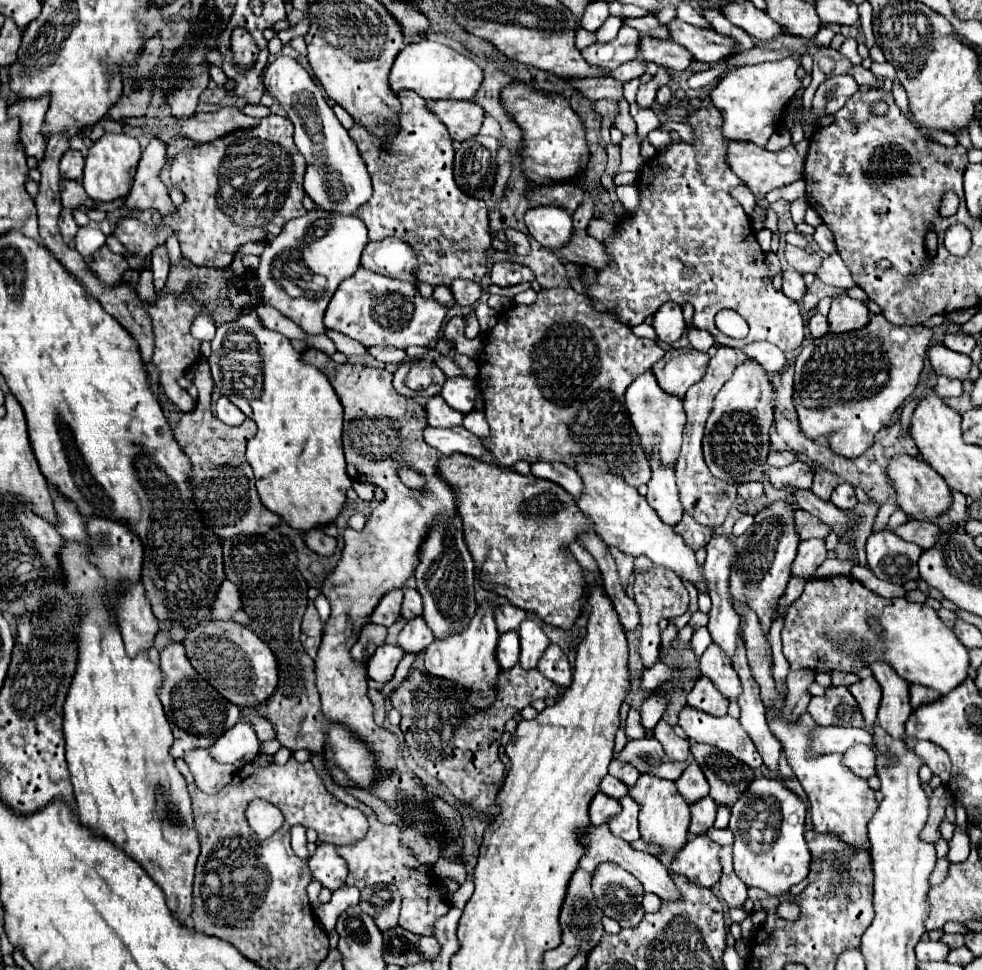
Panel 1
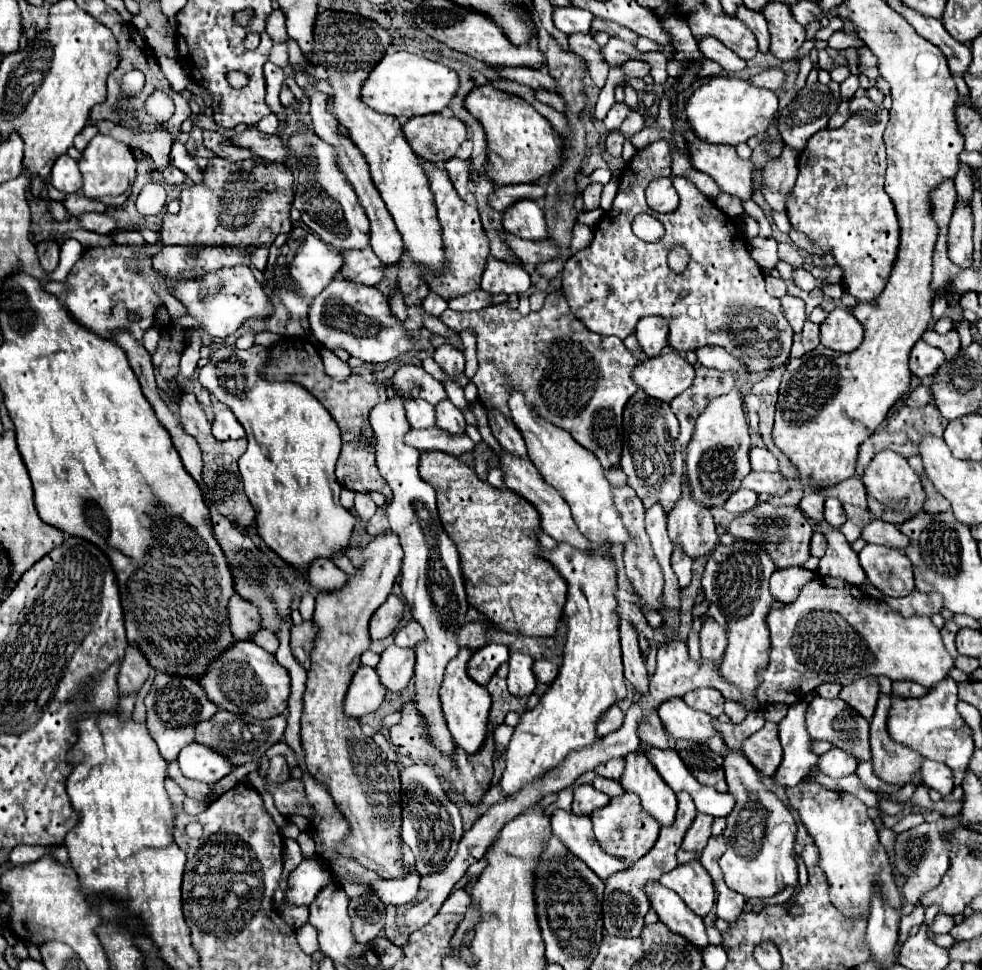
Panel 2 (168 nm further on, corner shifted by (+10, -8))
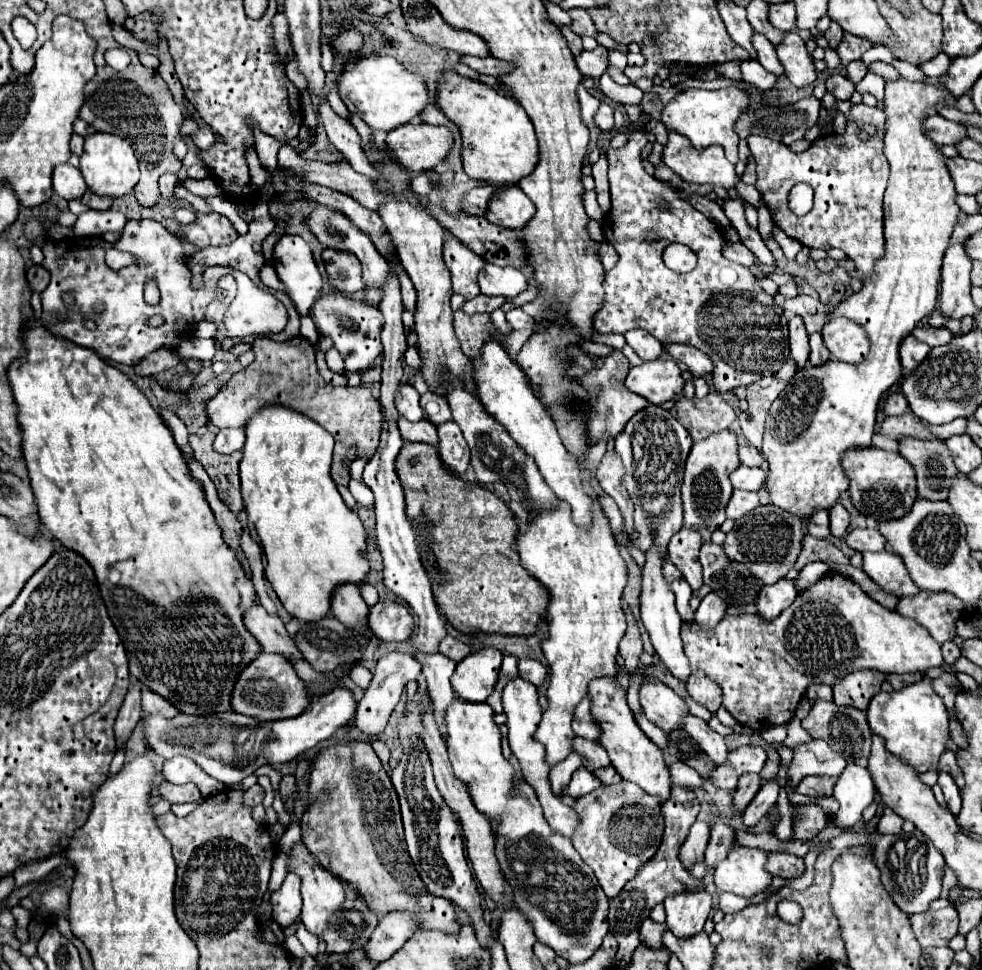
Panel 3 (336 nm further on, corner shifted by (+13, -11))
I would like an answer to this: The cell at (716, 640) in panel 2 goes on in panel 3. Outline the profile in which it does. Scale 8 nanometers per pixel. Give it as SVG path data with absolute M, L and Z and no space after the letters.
M715 593L703 597L699 609L695 611L695 621L705 627L715 627L725 617L725 603L717 599Z

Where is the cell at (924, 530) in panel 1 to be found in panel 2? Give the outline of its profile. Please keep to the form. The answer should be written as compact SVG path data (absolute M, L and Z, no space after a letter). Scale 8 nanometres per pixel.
M872 520L860 534L868 544L880 544L880 546L888 546L888 548L898 548L904 550L908 546L906 536L892 526L890 522L882 522L882 520Z

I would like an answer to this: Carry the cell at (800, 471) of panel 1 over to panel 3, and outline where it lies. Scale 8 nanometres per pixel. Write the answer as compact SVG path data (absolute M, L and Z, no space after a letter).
M741 465L731 473L731 483L735 489L745 489L745 491L759 491L765 485L765 475L767 471L761 467L745 467Z

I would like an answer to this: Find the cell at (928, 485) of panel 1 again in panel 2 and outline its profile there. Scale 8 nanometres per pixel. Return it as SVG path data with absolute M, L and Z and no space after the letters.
M882 450L878 452L870 464L866 466L864 474L862 474L862 482L866 488L866 496L868 496L868 510L884 522L892 522L892 524L900 524L910 520L912 516L916 516L926 500L926 492L920 484L920 476L910 468L908 460L892 450Z

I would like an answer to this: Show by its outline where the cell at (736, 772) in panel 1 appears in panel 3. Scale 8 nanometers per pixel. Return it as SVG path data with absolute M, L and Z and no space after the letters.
M683 729L669 733L667 747L673 757L677 757L685 765L693 767L705 781L711 779L717 765L705 755L705 751L701 751L701 747L697 743L693 743L693 737L689 733L685 733Z

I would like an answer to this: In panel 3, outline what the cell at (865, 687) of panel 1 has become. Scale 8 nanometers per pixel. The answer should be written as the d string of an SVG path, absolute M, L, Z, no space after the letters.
M855 671L841 679L837 687L833 687L835 703L837 705L851 705L861 711L867 711L873 695L881 689L881 675L879 671Z

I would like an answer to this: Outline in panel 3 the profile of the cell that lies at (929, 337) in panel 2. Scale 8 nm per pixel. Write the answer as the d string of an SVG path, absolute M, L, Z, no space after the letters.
M917 327L917 329L913 331L913 337L915 337L917 341L927 343L929 347L939 347L939 345L949 343L949 341L953 339L953 333L951 333L949 329L945 329L945 327L941 327L941 329L925 329L925 327Z

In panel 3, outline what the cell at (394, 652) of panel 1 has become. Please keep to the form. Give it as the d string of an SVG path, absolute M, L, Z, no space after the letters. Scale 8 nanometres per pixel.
M337 687L329 695L323 695L317 701L313 701L311 707L301 715L289 719L265 721L265 723L233 711L211 713L211 715L181 713L173 719L165 719L163 715L147 715L145 737L149 747L155 749L165 759L171 759L175 755L185 755L193 759L205 773L225 783L227 787L233 787L241 783L247 775L251 775L257 767L269 763L287 763L297 755L305 753L307 749L329 739L337 729L349 725L355 719L355 713L357 713L355 693L347 687Z

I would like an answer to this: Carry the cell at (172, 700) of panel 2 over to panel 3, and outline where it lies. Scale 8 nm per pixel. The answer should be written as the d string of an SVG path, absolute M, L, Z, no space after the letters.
M143 687L143 689L141 689L141 695L143 695L143 713L147 713L147 715L161 713L161 715L165 715L165 717L175 717L175 715L181 713L181 711L177 711L167 699L163 699L161 695L149 691L149 687Z

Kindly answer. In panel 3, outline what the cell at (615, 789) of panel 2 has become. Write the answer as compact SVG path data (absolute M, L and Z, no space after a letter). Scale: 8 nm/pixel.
M603 767L603 771L595 771L593 773L603 785L617 785L617 783L621 783L621 777L619 777L619 773L613 769L613 767Z

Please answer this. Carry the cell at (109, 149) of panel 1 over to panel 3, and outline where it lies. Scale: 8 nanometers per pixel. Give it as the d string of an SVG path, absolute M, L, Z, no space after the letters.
M93 133L89 137L85 137L85 151L81 155L81 163L79 163L79 171L89 187L89 191L93 191L95 195L101 197L125 197L127 193L133 191L133 187L139 181L139 169L137 169L137 157L133 147L129 145L129 141L111 135L111 133Z

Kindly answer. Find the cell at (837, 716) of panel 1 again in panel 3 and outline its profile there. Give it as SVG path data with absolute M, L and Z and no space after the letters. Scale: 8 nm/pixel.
M817 699L809 715L801 721L801 725L813 739L823 739L835 753L843 755L849 763L861 763L863 767L867 765L871 749L871 729L867 723L867 715L863 711L855 707L839 707L835 703Z

